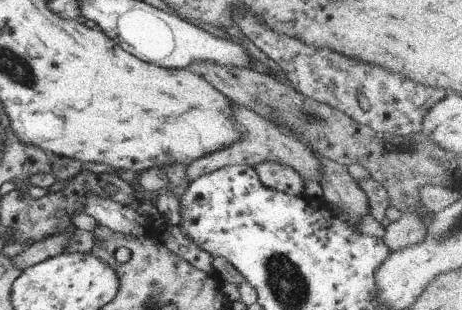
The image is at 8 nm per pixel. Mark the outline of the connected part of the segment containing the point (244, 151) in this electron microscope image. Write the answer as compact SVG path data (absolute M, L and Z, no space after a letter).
M234 103L232 112L234 112L234 118L236 118L236 127L242 132L242 140L231 147L224 148L224 150L194 160L186 170L189 183L198 180L200 176L216 172L216 170L224 168L224 166L246 165L255 167L263 162L277 162L289 166L292 170L296 170L304 180L316 180L316 182L319 182L320 176L322 176L322 166L320 166L320 160L318 160L319 156L306 143L292 134L284 132L277 124L262 118L261 114L252 112L248 108Z

